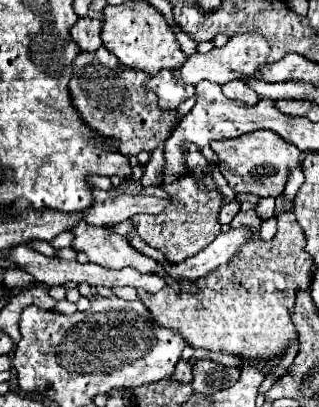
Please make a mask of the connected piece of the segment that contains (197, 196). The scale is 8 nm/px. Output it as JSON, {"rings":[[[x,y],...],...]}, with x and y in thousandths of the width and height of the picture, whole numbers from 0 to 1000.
{"rings":[[[602,430],[571,435],[552,455],[514,455],[514,469],[527,474],[533,499],[502,528],[420,528],[414,543],[451,597],[508,617],[527,641],[577,641],[633,617],[690,572],[690,548],[677,543],[690,518],[690,474],[677,464],[627,469],[627,455]]]}

